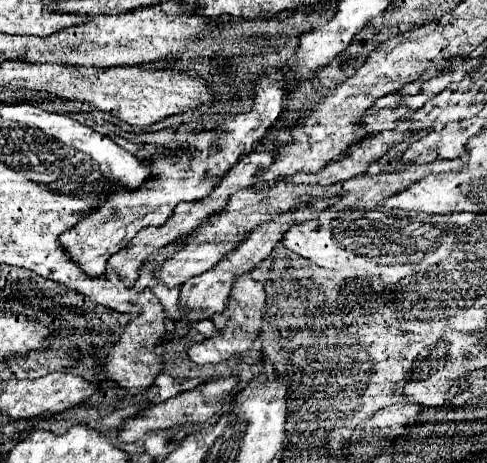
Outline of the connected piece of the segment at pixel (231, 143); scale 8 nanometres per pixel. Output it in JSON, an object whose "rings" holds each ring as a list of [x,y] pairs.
{"rings":[[[266,72],[266,76],[262,76],[258,82],[256,82],[256,98],[252,100],[252,110],[246,112],[246,114],[238,114],[236,118],[232,120],[226,120],[226,122],[232,122],[232,130],[224,130],[224,132],[192,132],[188,136],[188,144],[190,148],[184,150],[182,156],[168,156],[168,158],[152,158],[150,160],[150,168],[152,168],[152,176],[148,182],[144,182],[138,190],[118,190],[114,192],[112,196],[108,196],[108,202],[104,202],[102,208],[90,212],[88,216],[84,216],[76,226],[74,230],[68,230],[60,236],[60,242],[62,246],[66,248],[66,252],[72,256],[72,260],[76,264],[80,264],[80,268],[84,270],[86,274],[90,276],[102,276],[104,270],[106,270],[106,262],[112,254],[120,252],[122,248],[128,246],[128,242],[146,226],[162,226],[168,216],[174,212],[174,208],[180,204],[180,202],[194,202],[194,200],[200,200],[204,198],[206,194],[212,192],[214,186],[218,186],[218,182],[222,180],[222,176],[242,158],[242,154],[250,154],[252,152],[252,146],[254,142],[262,140],[262,136],[266,134],[266,130],[276,122],[276,118],[280,116],[282,112],[282,102],[284,102],[284,92],[282,92],[282,84],[280,84],[280,74],[276,72]]]}

